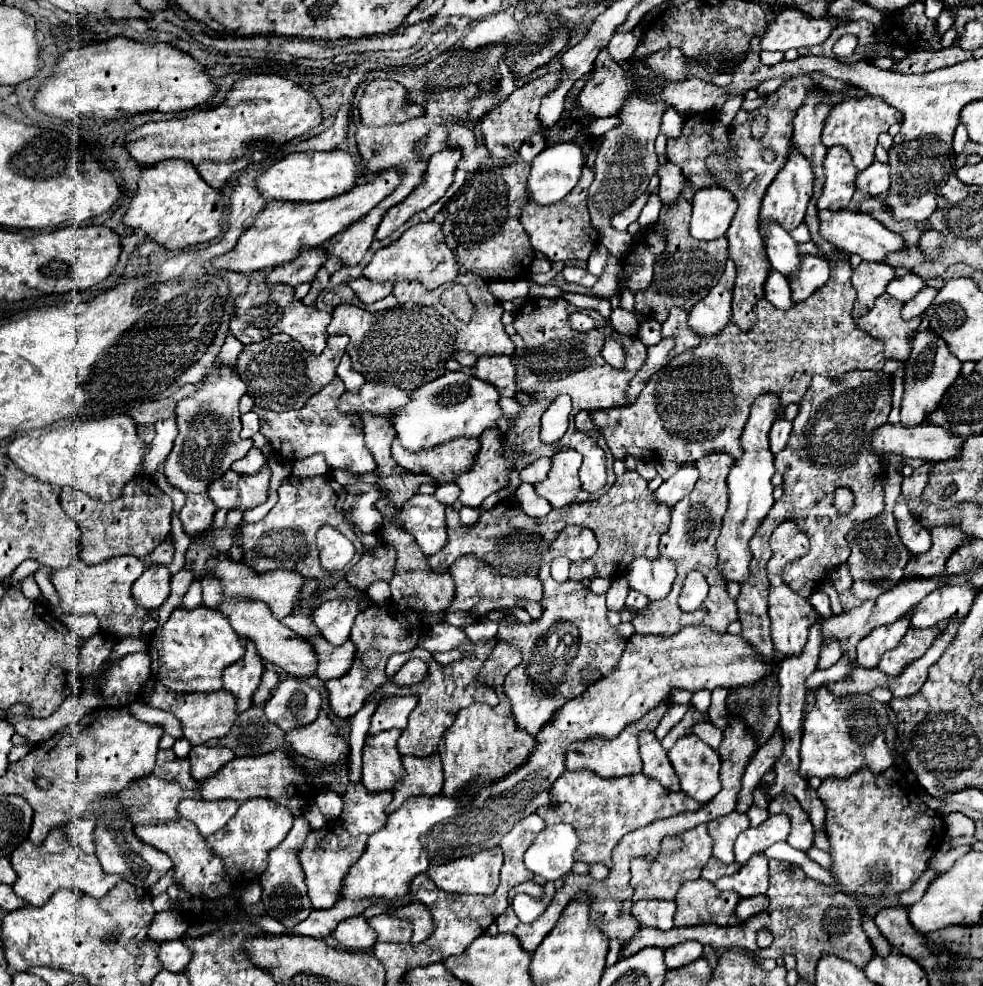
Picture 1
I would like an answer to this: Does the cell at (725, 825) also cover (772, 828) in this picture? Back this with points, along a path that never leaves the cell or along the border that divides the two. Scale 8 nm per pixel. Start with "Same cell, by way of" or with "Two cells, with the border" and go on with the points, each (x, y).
Two cells, with the border (735, 861), (733, 847), (736, 838), (738, 838), (738, 836), (742, 832), (745, 832), (749, 827), (751, 827)

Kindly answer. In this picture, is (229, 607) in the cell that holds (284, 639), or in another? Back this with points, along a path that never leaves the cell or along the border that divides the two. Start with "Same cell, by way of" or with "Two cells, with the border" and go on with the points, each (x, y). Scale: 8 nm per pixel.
Same cell, by way of (275, 639), (247, 625)

